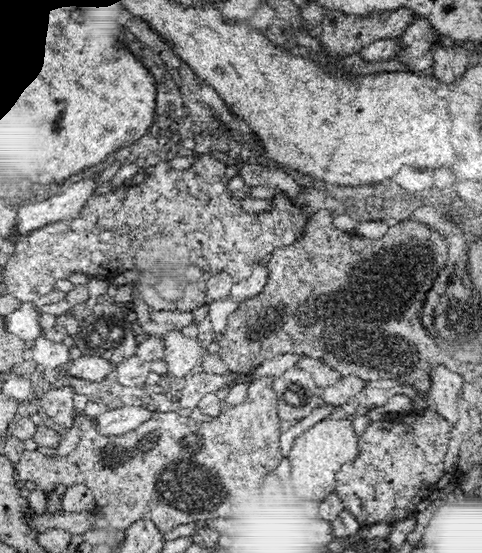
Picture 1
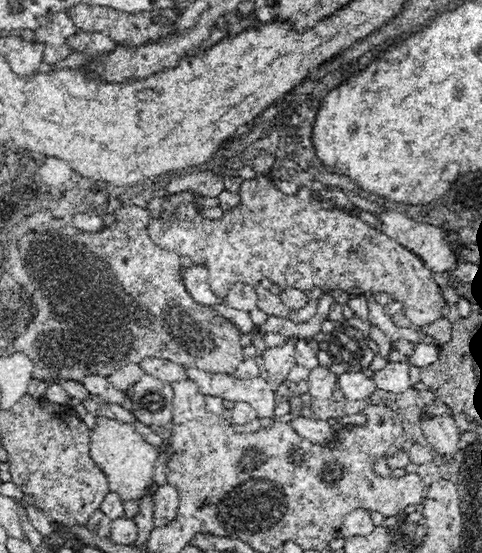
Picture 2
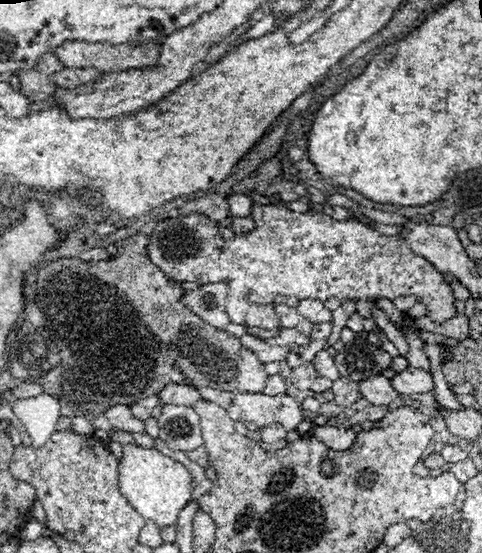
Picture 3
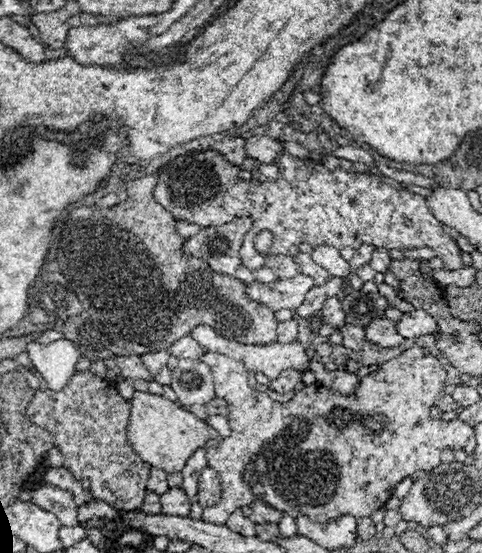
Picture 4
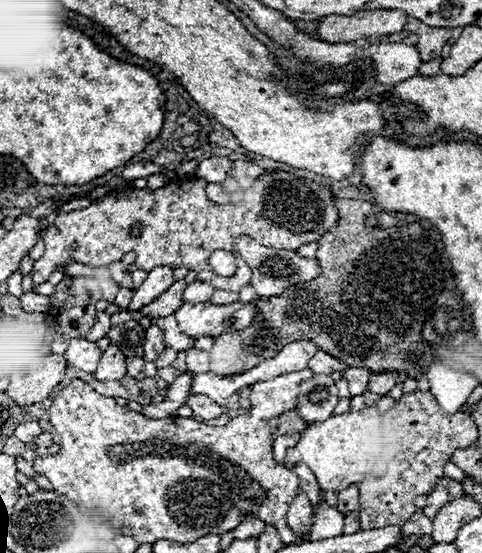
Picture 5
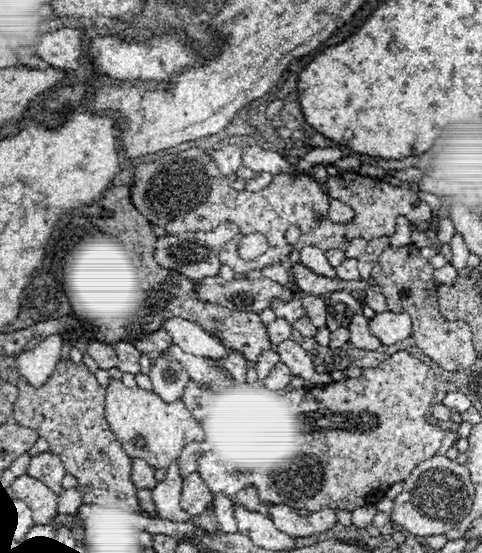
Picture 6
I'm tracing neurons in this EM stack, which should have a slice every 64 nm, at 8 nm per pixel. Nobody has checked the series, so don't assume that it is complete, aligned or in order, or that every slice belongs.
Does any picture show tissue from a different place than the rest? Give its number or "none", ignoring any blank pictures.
none

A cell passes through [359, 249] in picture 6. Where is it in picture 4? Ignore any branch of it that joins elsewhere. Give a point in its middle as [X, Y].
[361, 257]

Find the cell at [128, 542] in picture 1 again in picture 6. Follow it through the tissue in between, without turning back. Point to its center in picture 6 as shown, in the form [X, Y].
[299, 524]

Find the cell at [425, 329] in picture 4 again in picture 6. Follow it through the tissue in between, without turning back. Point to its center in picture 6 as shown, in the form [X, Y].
[393, 327]

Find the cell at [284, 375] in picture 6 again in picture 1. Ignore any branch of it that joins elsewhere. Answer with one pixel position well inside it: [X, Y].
[211, 406]

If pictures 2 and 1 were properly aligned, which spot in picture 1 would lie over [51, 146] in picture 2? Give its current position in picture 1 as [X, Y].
[418, 151]

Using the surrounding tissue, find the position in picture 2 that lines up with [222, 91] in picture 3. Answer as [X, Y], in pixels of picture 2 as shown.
[227, 69]

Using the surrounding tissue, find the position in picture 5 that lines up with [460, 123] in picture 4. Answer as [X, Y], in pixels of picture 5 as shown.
[19, 149]

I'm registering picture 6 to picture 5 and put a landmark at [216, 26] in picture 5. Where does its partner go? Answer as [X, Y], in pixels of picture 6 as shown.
[247, 11]

